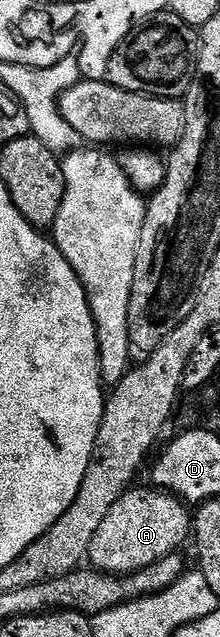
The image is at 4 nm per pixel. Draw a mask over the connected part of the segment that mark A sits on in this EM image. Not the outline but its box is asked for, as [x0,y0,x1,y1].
[87,487,193,575]

